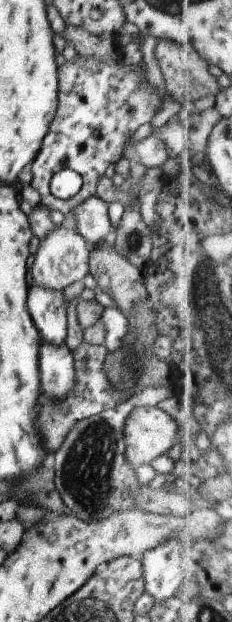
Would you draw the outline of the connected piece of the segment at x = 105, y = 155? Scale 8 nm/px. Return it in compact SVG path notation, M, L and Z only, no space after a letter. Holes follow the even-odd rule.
M78 56L79 62L65 62L58 67L58 107L31 166L30 185L40 194L41 204L67 215L88 196L96 194L97 181L105 175L109 164L122 158L124 144L141 124L150 122L155 114L165 118L174 110L170 94L153 90L149 81L141 82L134 66L121 65L117 59L103 62ZM63 169L77 171L82 178L81 190L67 200L58 199L50 191L53 175Z

